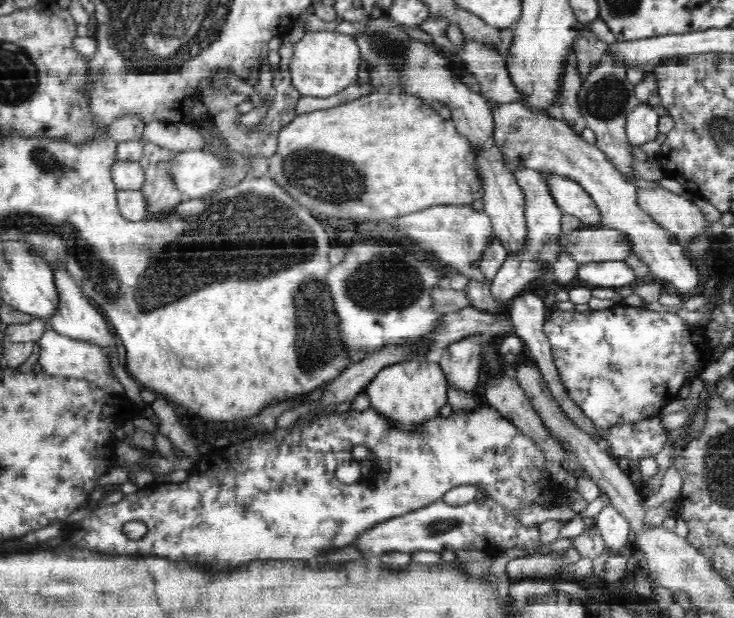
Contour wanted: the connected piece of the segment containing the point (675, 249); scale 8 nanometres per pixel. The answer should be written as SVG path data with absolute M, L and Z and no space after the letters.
M518 102L500 107L490 105L489 103L489 106L492 108L493 118L495 119L494 143L501 146L506 165L509 166L509 170L513 174L515 174L516 170L528 168L530 170L536 170L539 173L558 174L575 180L594 199L594 203L596 203L598 211L600 211L601 221L597 226L614 228L626 233L628 239L630 239L630 243L632 243L632 249L634 249L632 253L636 254L649 267L652 276L672 282L677 292L688 292L694 286L698 286L698 282L700 282L700 270L698 270L696 262L686 256L684 246L678 244L677 239L673 237L673 234L669 230L666 230L666 227L659 225L648 213L639 207L637 203L638 188L636 188L636 184L631 184L623 177L608 158L606 158L602 149L598 149L596 143L588 143L585 138L581 137L580 132L577 132L574 126L570 126L565 120L551 118L545 112L533 110L533 108L523 106L523 104Z

